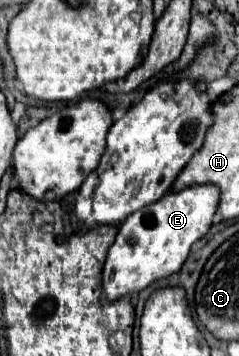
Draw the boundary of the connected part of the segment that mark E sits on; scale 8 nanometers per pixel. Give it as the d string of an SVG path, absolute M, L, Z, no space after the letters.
M194 185L178 193L168 191L154 205L146 205L146 209L140 209L126 217L116 233L116 241L108 251L102 271L102 287L106 299L116 301L124 295L134 295L154 281L166 279L172 273L180 271L192 243L208 233L212 217L216 213L218 197L220 193L216 185Z

